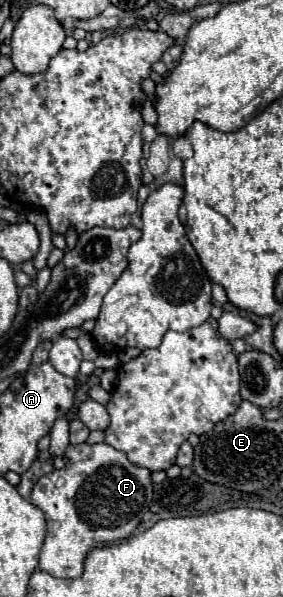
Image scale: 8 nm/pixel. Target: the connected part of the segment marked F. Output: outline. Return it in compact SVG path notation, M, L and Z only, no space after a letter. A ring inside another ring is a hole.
M97 443L97 445L69 445L69 449L65 451L65 459L67 459L67 467L53 471L51 475L41 477L31 493L31 503L35 507L39 507L45 513L47 519L47 535L45 535L45 543L41 549L41 557L39 557L39 571L45 571L53 577L81 577L83 571L83 563L85 563L85 555L89 555L89 551L101 543L109 543L109 541L119 541L119 539L127 539L133 529L139 525L141 517L145 511L149 511L151 507L151 499L153 499L153 485L151 485L151 473L147 469L135 467L133 463L127 461L125 453L105 445L105 443ZM63 479L61 487L55 487L55 483Z

